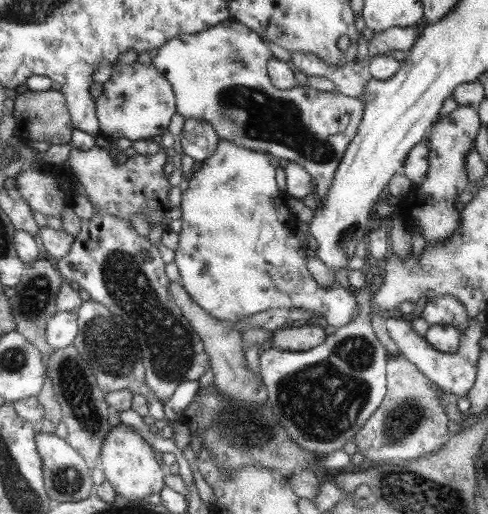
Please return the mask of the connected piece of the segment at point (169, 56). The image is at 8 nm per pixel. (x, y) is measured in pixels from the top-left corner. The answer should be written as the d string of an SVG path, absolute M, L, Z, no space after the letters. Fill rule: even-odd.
M230 18L206 32L184 34L169 40L153 53L152 65L161 75L165 75L175 90L176 108L180 104L178 114L210 123L220 140L303 165L312 176L315 195L322 208L344 153L355 140L360 121L363 121L364 101L348 97L347 94L320 91L309 86L298 85L286 90L277 88L266 75L266 63L270 57L272 51L268 51L268 47L262 43L260 34Z

